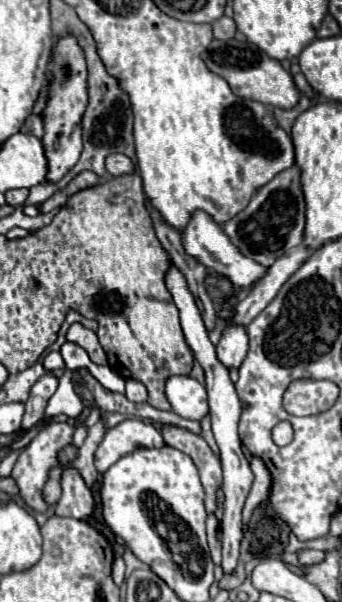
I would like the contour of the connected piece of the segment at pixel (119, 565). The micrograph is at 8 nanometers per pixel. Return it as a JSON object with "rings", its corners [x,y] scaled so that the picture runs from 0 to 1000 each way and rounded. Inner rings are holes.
{"rings":[[[357,925],[336,927],[327,939],[327,962],[339,972],[365,965],[368,939]]]}

